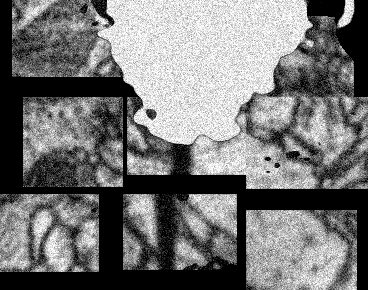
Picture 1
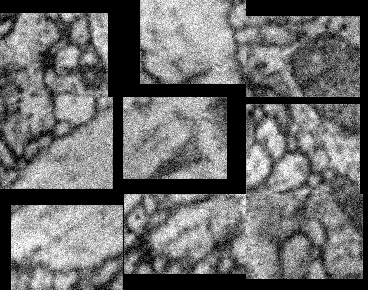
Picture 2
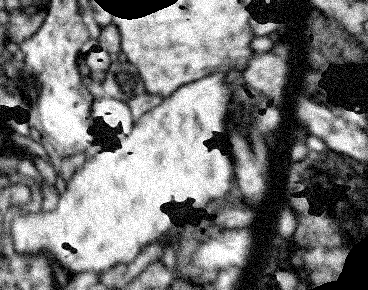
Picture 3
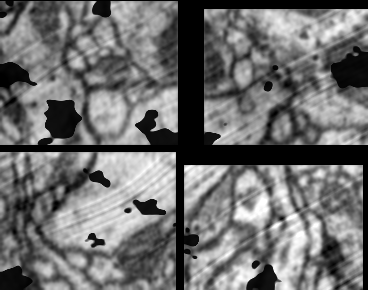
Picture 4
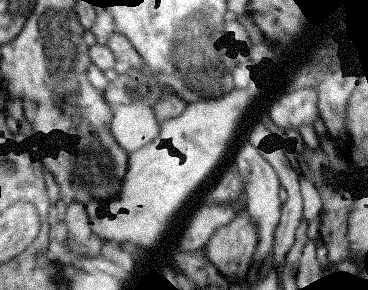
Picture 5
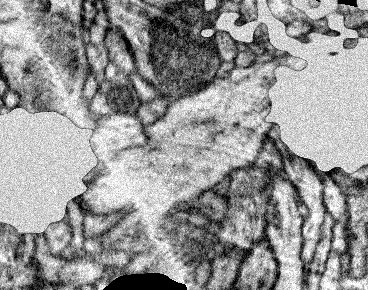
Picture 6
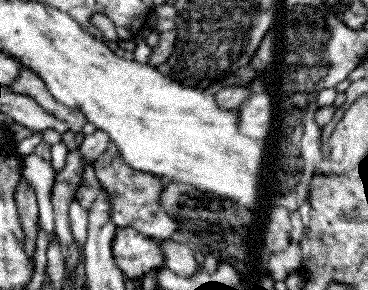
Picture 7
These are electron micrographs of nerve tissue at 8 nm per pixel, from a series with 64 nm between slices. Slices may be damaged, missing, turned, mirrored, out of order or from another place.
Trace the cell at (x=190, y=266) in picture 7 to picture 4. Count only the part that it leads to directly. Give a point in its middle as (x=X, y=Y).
(x=203, y=263)

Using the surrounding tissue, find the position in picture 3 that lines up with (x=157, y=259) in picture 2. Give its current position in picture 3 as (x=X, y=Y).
(x=192, y=284)

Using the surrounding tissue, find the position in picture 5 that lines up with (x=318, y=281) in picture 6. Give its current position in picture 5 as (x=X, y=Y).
(x=293, y=264)

